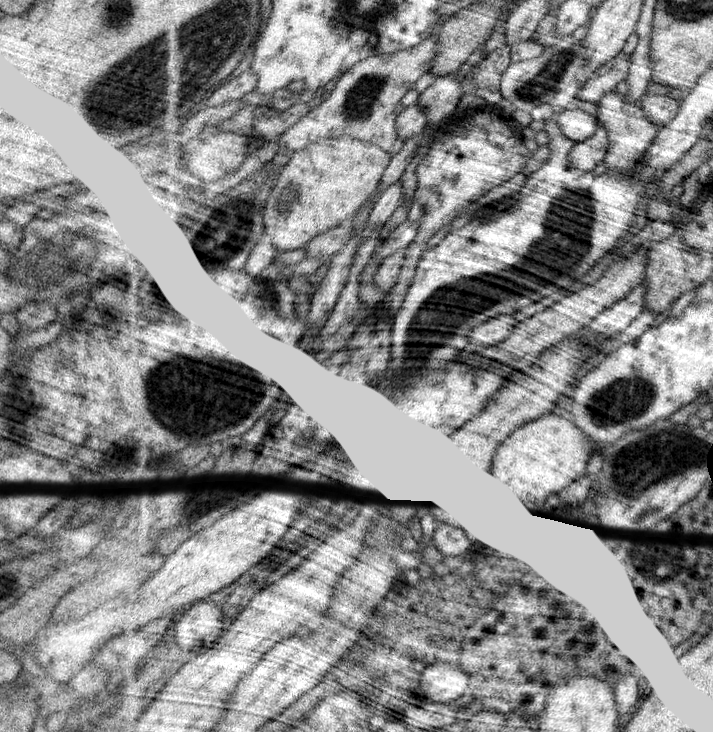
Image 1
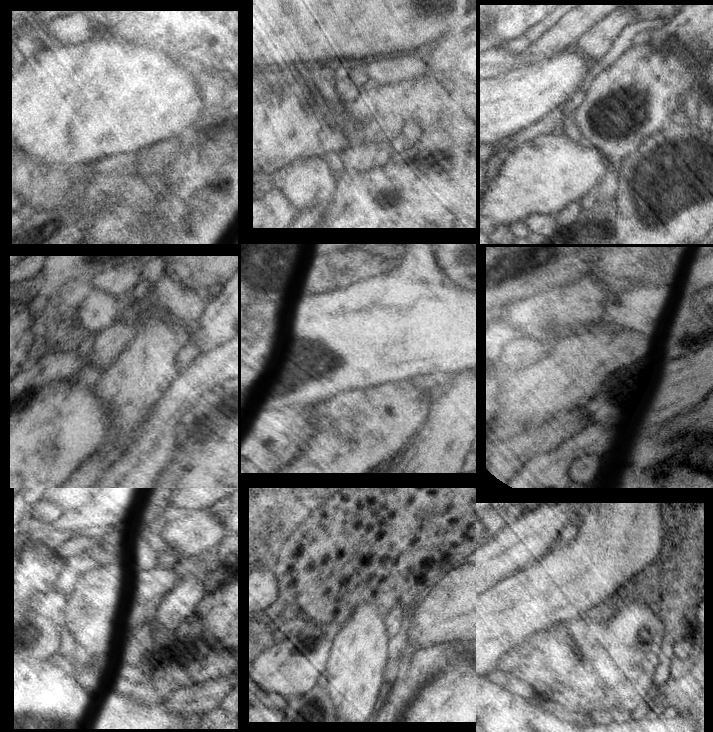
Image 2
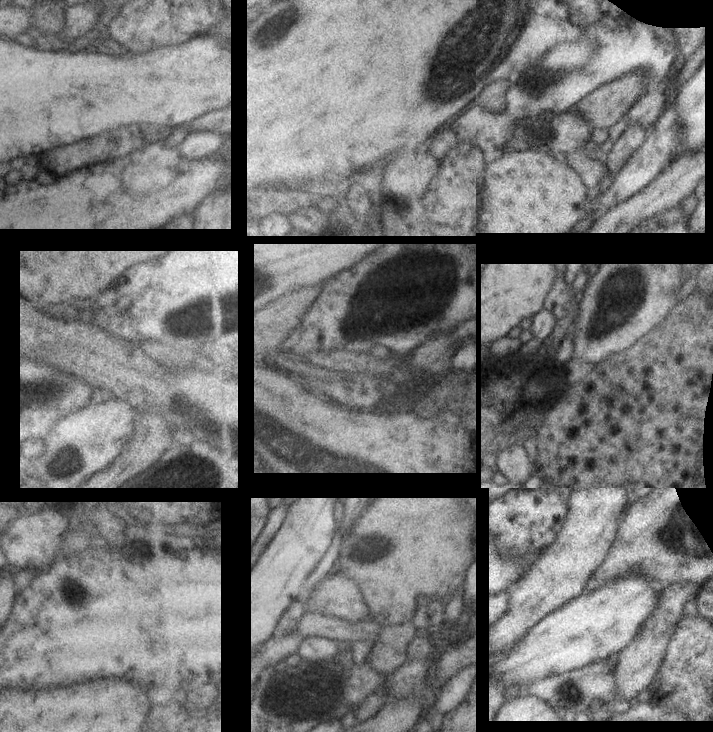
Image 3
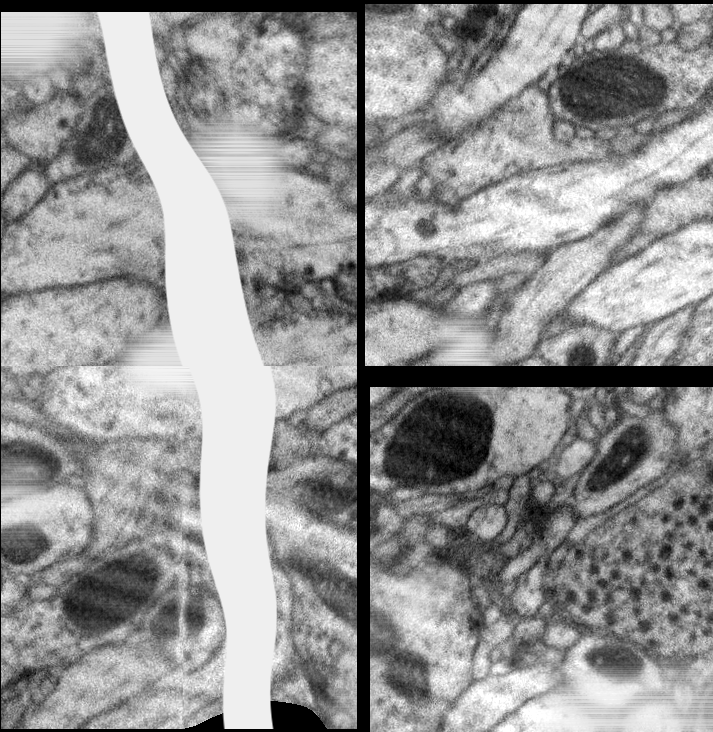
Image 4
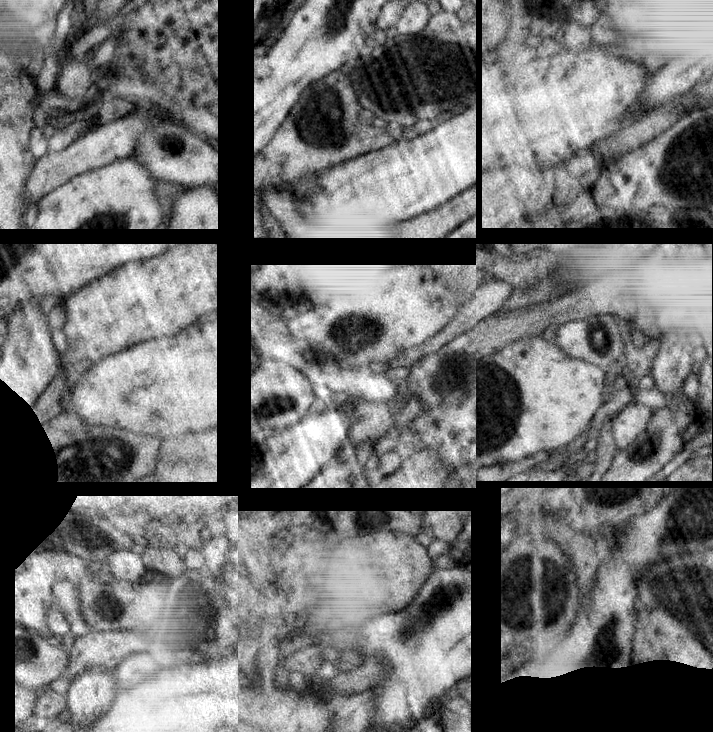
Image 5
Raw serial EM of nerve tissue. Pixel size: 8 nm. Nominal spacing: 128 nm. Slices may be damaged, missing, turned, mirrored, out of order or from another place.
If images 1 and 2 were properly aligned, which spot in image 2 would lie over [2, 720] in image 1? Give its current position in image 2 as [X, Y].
[592, 362]

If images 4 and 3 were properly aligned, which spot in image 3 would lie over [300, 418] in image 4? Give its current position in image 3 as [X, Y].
[265, 310]

